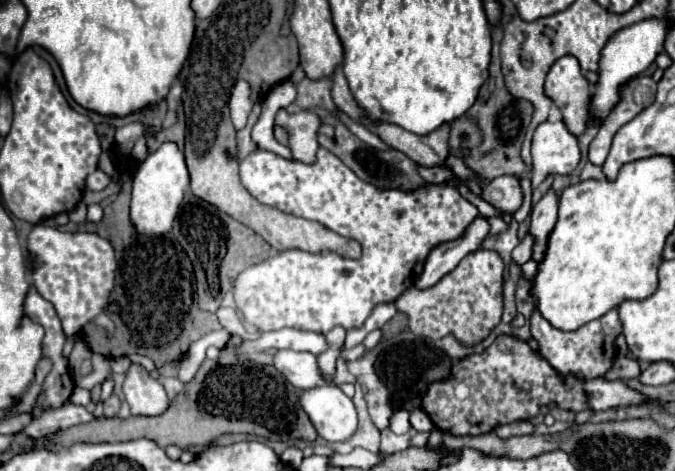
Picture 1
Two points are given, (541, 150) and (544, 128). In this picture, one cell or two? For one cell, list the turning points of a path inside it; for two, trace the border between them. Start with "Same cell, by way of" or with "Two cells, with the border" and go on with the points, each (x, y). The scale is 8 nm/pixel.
Same cell, by way of (540, 144)

